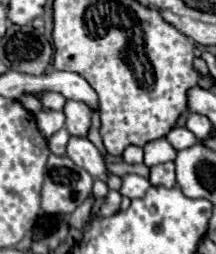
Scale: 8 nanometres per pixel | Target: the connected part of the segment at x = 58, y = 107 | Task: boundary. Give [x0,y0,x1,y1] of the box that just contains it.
[40,93,66,111]

